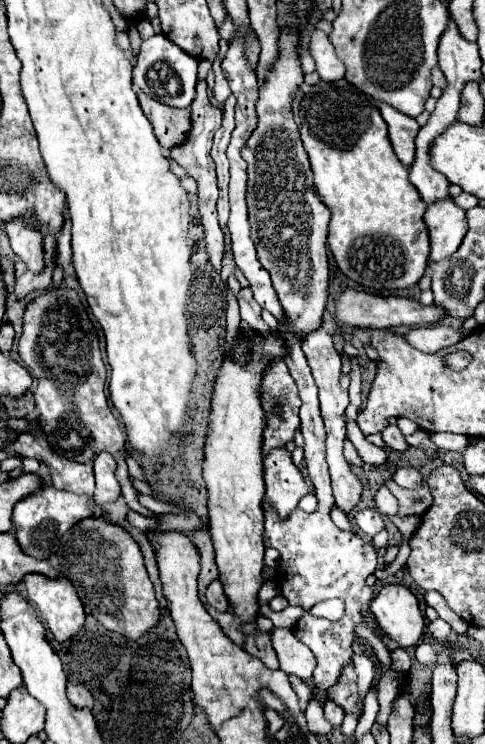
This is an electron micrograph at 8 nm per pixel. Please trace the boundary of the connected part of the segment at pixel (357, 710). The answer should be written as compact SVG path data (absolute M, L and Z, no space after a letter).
M349 662L343 670L341 670L341 678L335 686L331 686L327 690L327 698L333 700L335 704L339 704L345 714L363 714L363 698L359 696L359 688L357 688L357 674L355 674L355 666L353 662Z

